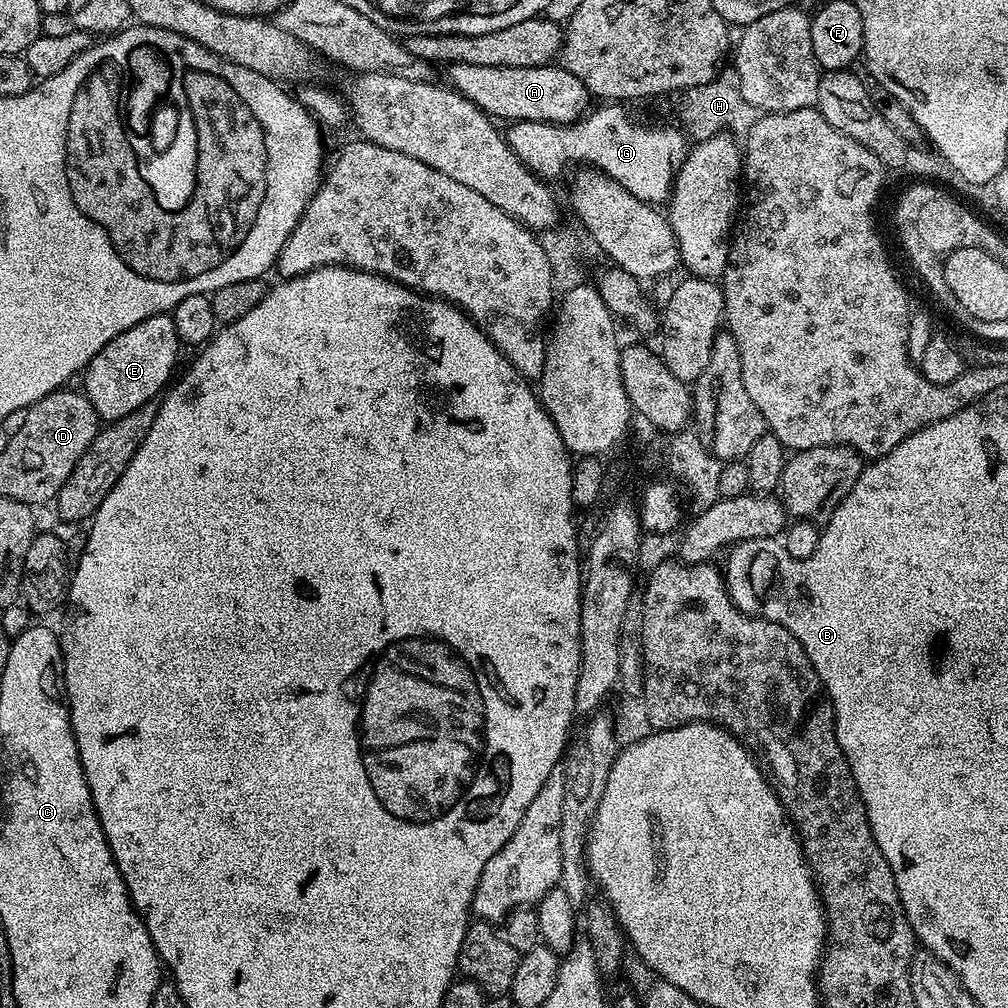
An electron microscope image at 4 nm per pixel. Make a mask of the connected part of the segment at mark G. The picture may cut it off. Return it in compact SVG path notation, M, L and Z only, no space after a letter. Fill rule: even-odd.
M604 102L599 106L601 108L593 107L573 124L546 124L533 120L509 123L508 132L506 128L508 145L526 167L545 181L552 182L555 176L562 175L564 168L570 167L571 164L591 166L619 182L630 194L644 200L645 203L653 206L663 205L672 195L672 182L676 179L676 170L688 154L690 144L685 133L679 127L671 128L668 124L639 124L628 117L628 112L624 109L627 107L620 102Z

